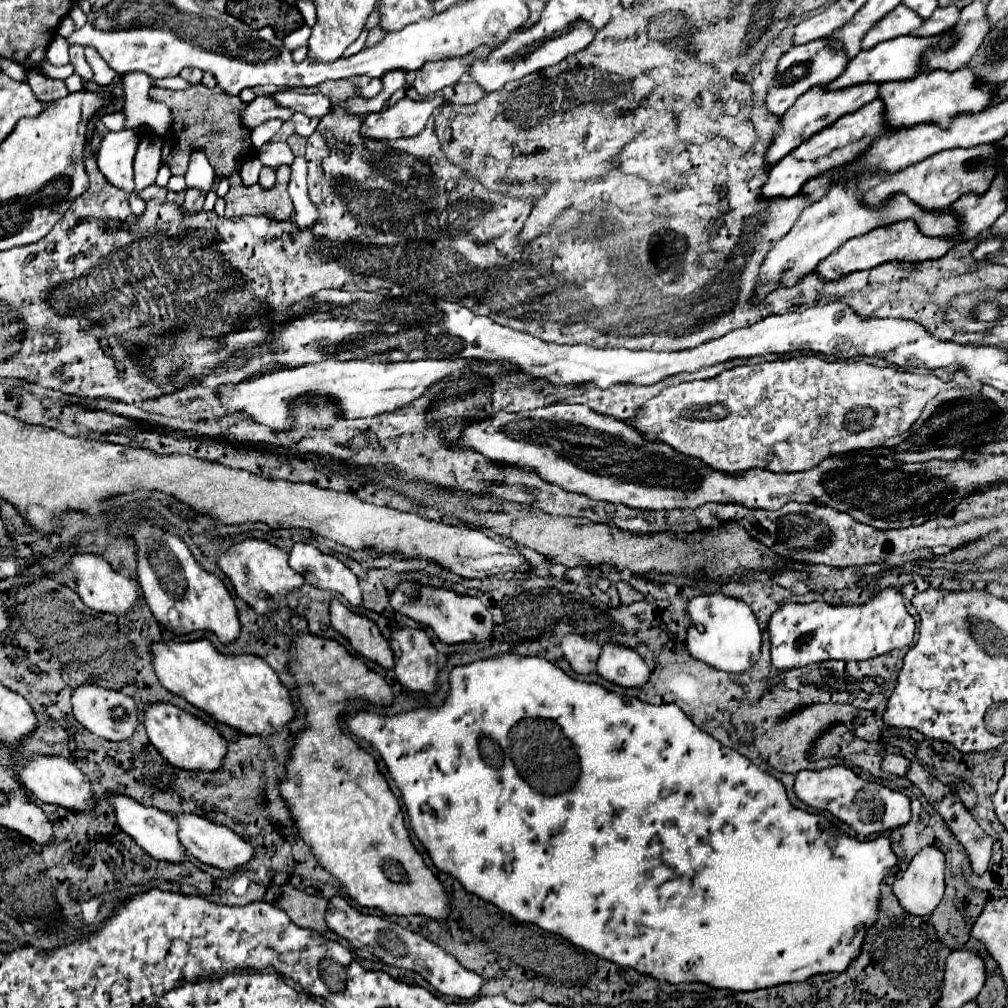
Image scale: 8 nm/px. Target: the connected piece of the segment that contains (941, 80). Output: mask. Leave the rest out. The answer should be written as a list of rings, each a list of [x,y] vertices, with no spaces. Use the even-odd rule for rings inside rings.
[[[970,65],[960,67],[958,71],[942,71],[934,69],[928,73],[920,73],[910,81],[898,83],[882,83],[880,85],[880,99],[886,105],[886,123],[892,127],[914,127],[918,123],[940,123],[948,127],[950,119],[958,113],[978,113],[990,105],[998,87],[994,91],[986,91],[986,87],[978,87],[978,79],[974,79],[974,71]]]

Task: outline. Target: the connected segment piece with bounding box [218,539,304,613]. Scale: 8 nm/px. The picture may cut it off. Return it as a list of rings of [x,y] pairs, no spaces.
[[[244,539],[244,541],[232,545],[226,553],[222,553],[218,557],[218,567],[232,581],[236,595],[260,613],[266,611],[262,607],[260,599],[264,599],[264,597],[284,597],[286,593],[298,589],[304,583],[304,577],[298,575],[288,565],[288,551],[276,547],[268,541],[262,541],[262,539]]]

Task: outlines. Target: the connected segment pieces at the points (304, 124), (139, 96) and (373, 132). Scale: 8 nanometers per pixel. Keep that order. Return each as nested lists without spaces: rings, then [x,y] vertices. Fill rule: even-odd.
[[[294,113],[292,115],[292,121],[294,121],[294,127],[296,127],[296,133],[302,135],[302,137],[310,137],[318,125],[318,119],[310,119],[310,117],[302,117],[300,113]]]
[[[140,71],[128,73],[124,77],[126,129],[136,129],[140,125],[146,125],[156,135],[162,137],[172,125],[172,113],[164,103],[154,101],[148,95],[150,85],[152,85],[152,79]]]
[[[440,95],[424,101],[412,101],[408,97],[400,99],[396,105],[386,111],[378,111],[368,115],[362,123],[362,135],[374,139],[398,139],[398,137],[414,137],[424,127],[426,121],[444,105]]]

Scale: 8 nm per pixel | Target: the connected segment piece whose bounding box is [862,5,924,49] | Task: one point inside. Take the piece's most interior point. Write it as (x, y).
(900, 21)

